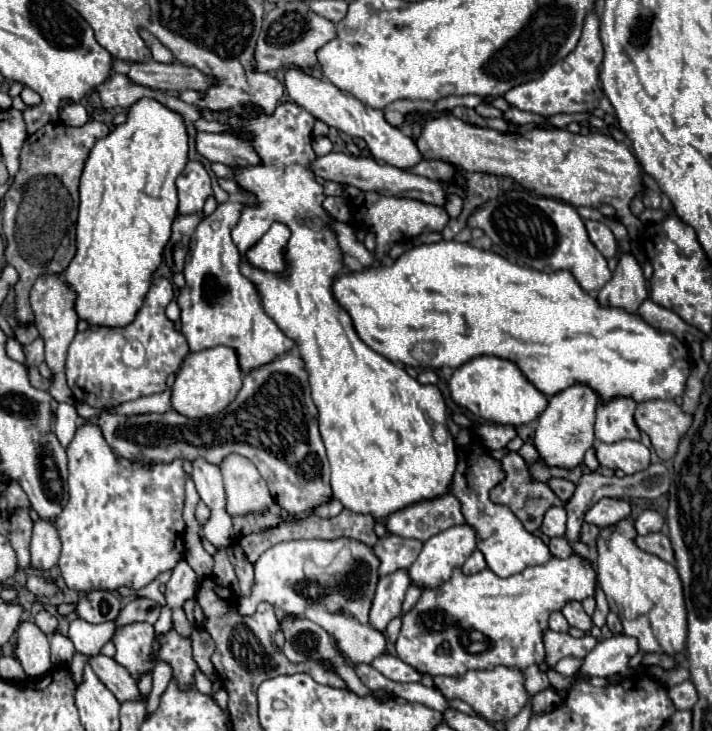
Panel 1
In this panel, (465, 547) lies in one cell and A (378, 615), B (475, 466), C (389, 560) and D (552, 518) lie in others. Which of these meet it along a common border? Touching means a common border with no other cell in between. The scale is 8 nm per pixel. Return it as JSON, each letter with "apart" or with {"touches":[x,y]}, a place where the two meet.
{"A":{"touches":[408,577]},"B":{"touches":[474,531]},"C":{"touches":[416,558]},"D":"apart"}

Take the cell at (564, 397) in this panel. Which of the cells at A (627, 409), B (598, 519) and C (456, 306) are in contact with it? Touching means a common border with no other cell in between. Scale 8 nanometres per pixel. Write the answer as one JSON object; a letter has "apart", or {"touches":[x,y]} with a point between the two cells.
{"A":{"touches":[595,421]},"B":"apart","C":{"touches":[577,383]}}

